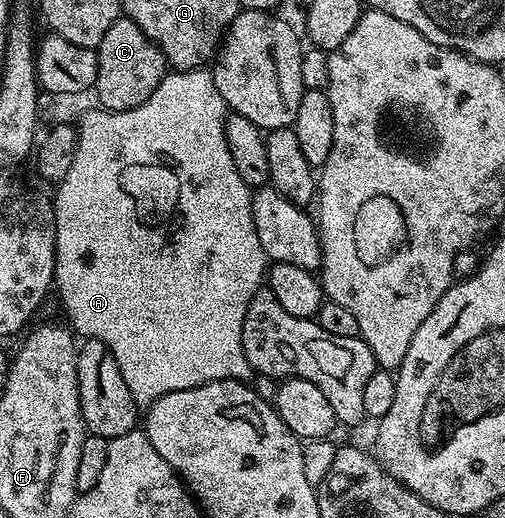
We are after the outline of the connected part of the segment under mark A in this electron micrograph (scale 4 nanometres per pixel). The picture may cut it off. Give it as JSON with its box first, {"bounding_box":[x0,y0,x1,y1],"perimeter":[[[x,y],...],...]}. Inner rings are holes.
{"bounding_box":[51,68,266,407],"perimeter":[[[207,68],[185,69],[183,71],[169,72],[163,79],[162,83],[158,83],[158,87],[154,87],[154,95],[150,95],[150,99],[146,99],[146,103],[142,103],[133,109],[126,111],[112,112],[111,109],[103,107],[95,107],[84,118],[81,119],[80,125],[76,129],[76,154],[72,160],[70,171],[66,171],[63,181],[55,186],[56,197],[51,198],[54,219],[56,220],[56,270],[54,280],[54,293],[60,296],[60,305],[64,308],[67,324],[70,326],[73,334],[79,335],[84,339],[101,341],[106,343],[106,347],[110,351],[110,355],[114,355],[114,363],[118,363],[118,371],[122,371],[122,379],[126,382],[126,387],[130,387],[130,395],[134,395],[137,406],[147,407],[155,403],[159,397],[166,395],[170,391],[182,391],[183,389],[193,389],[199,385],[205,385],[211,381],[242,381],[251,382],[254,377],[254,370],[250,367],[250,363],[246,359],[246,351],[242,347],[242,323],[246,319],[246,307],[250,307],[250,299],[254,299],[254,295],[261,289],[262,282],[266,277],[266,258],[262,249],[262,244],[258,241],[258,234],[255,231],[254,215],[251,214],[252,194],[253,190],[242,179],[242,175],[238,175],[238,167],[234,167],[234,159],[230,159],[230,147],[226,143],[226,131],[224,130],[224,122],[226,120],[226,106],[222,95],[218,95],[218,87],[214,87],[214,79],[211,72]]]}

